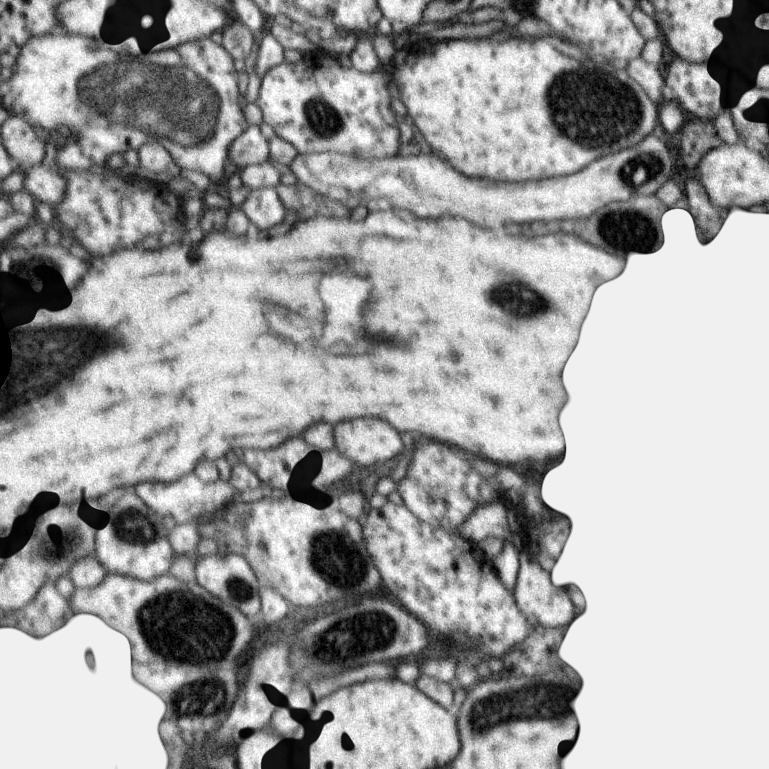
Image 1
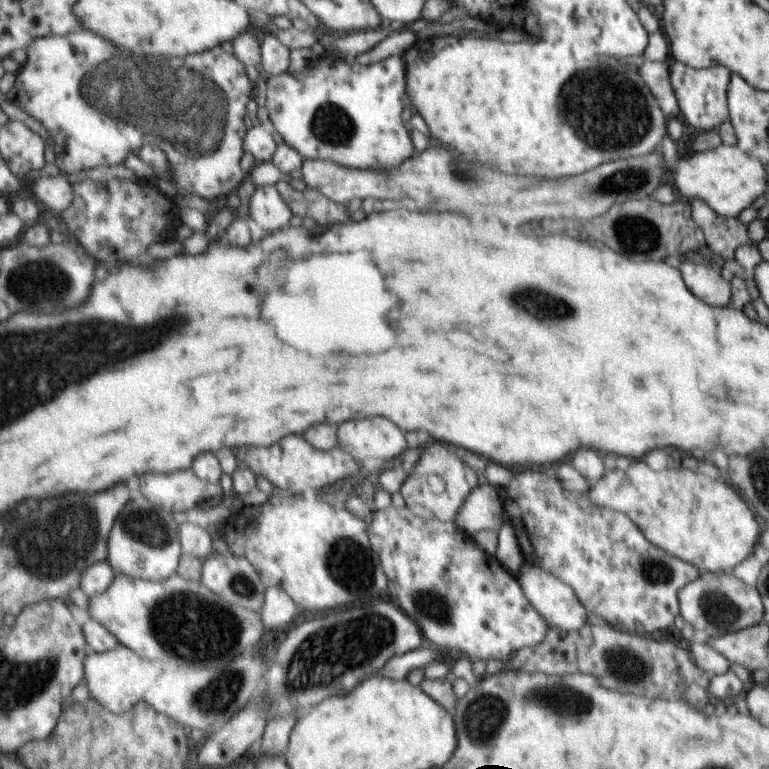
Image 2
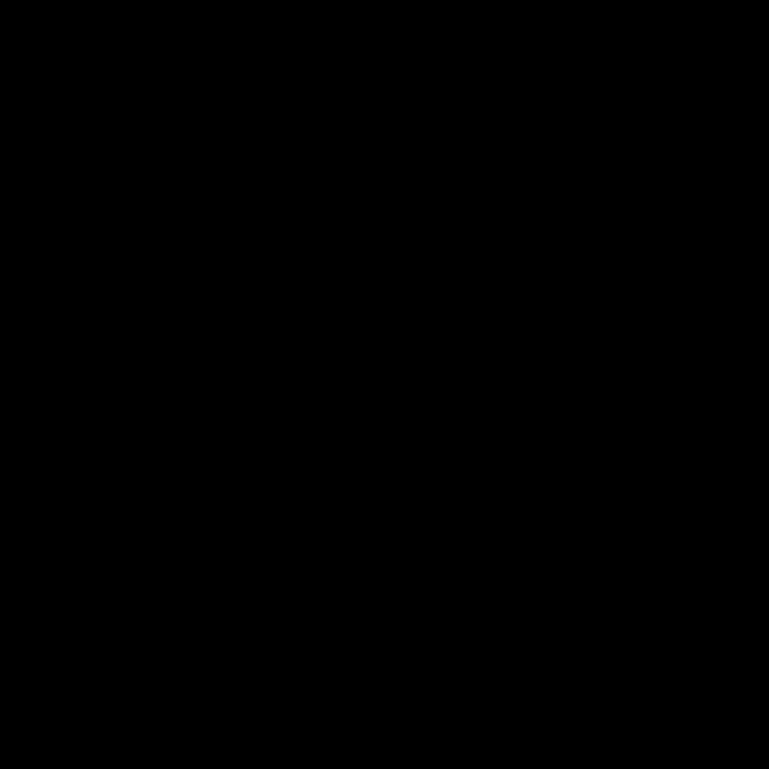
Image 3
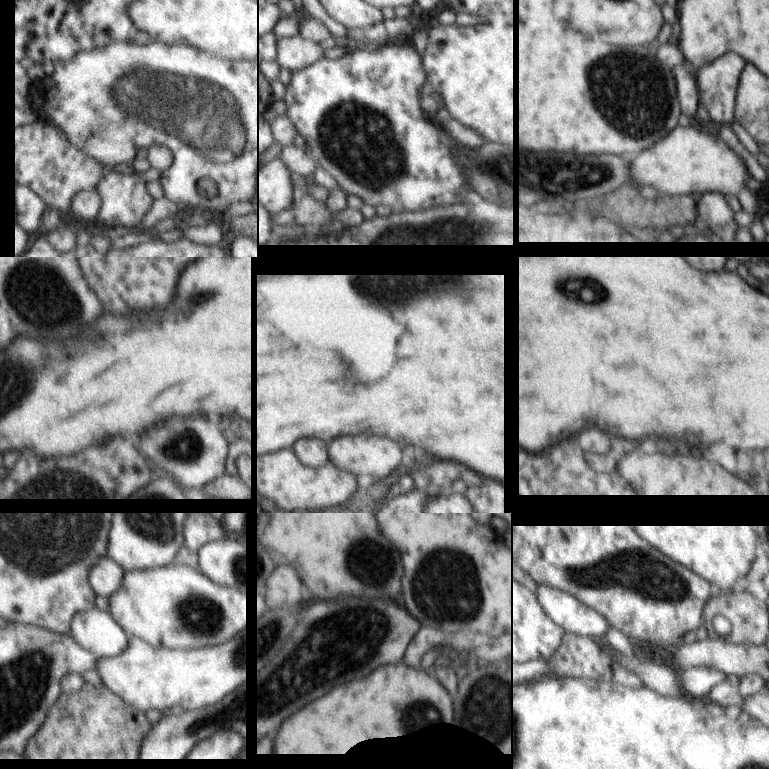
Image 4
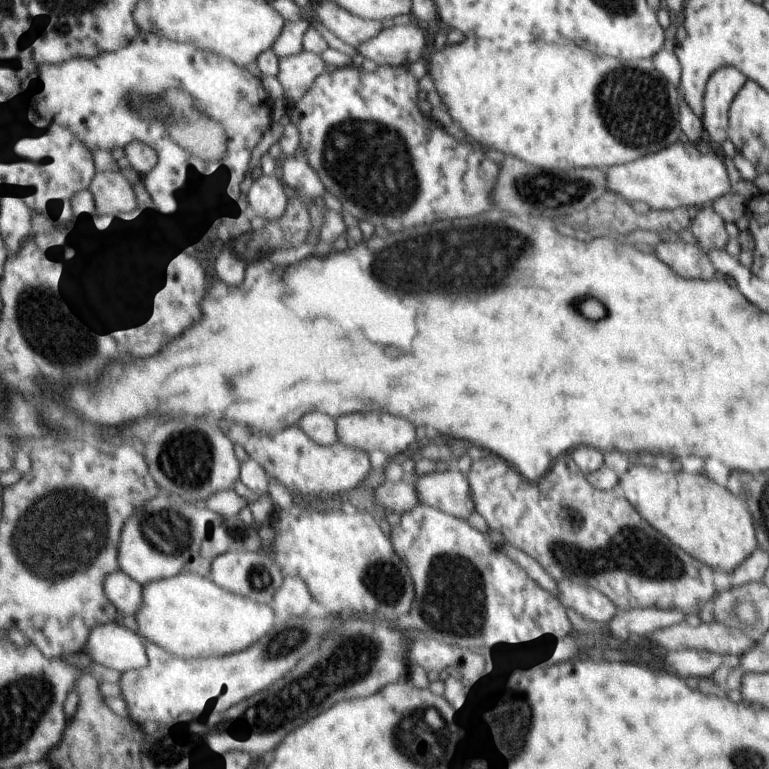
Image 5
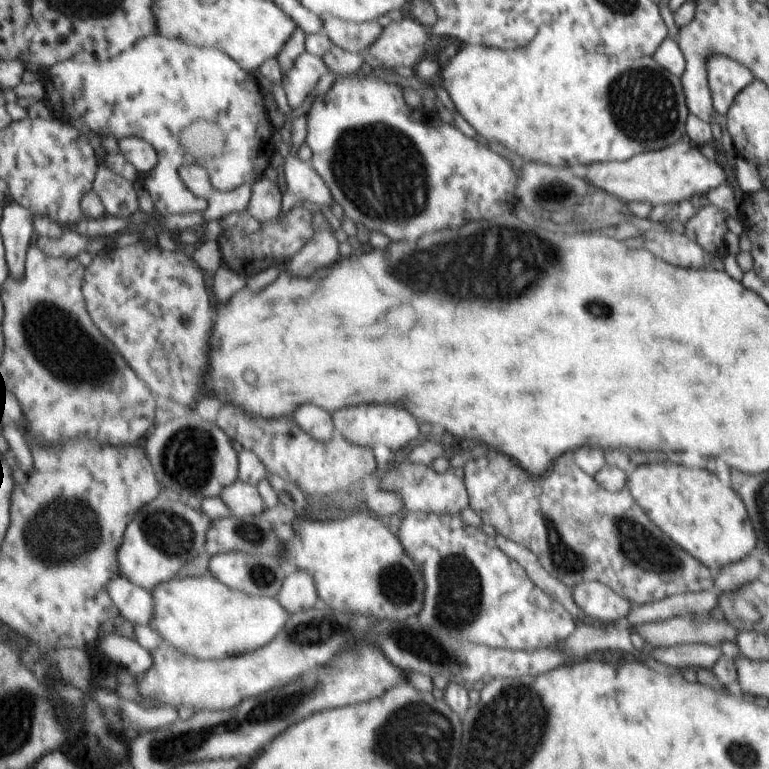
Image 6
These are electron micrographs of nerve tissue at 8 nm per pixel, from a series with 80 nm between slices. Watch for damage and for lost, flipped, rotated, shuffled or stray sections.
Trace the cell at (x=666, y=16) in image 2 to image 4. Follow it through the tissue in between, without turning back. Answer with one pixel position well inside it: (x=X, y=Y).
(x=719, y=13)

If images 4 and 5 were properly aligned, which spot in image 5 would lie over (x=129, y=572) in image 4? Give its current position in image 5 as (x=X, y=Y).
(x=140, y=582)

